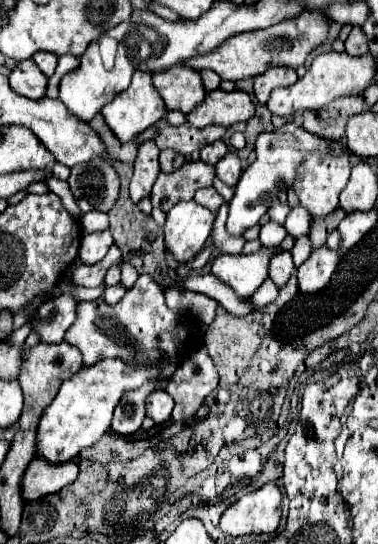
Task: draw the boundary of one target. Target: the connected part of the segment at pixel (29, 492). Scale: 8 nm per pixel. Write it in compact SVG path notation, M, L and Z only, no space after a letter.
M34 458L24 474L22 496L24 500L38 500L48 494L56 494L58 490L70 486L78 478L78 464L64 462L52 464L44 458Z

